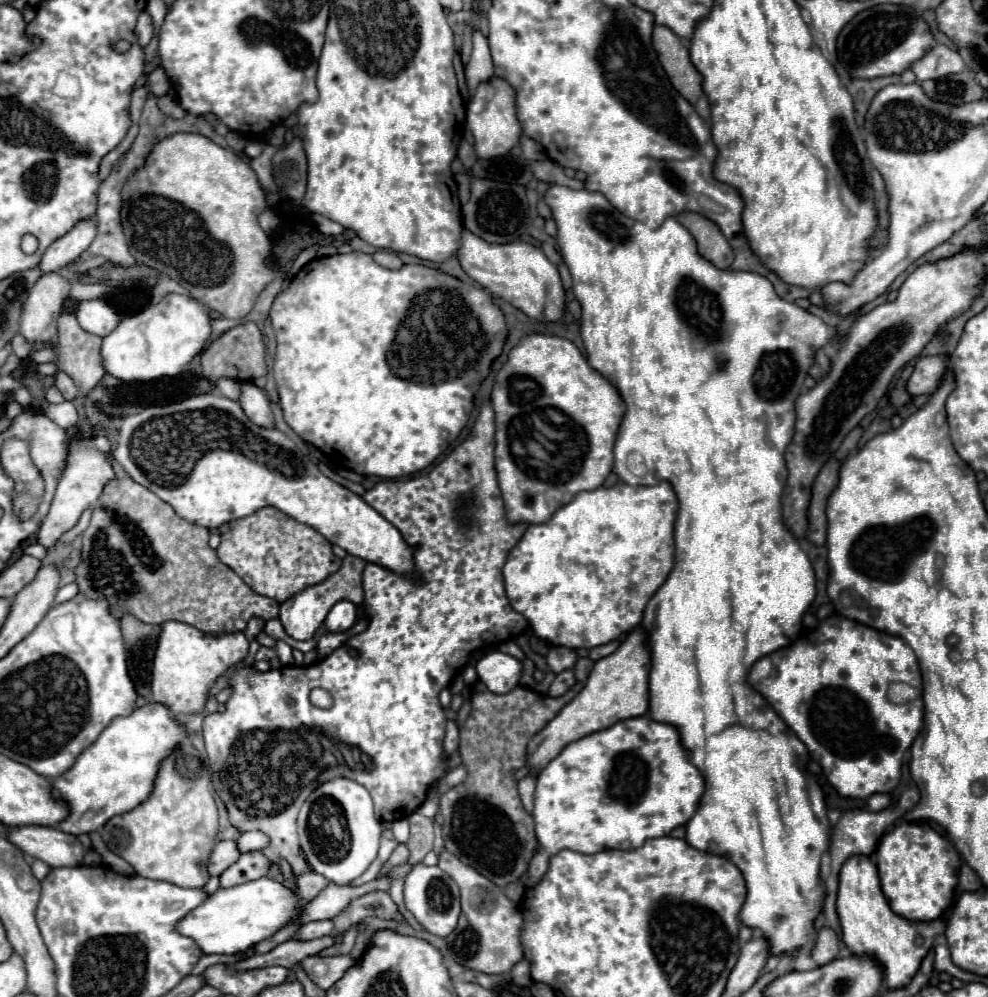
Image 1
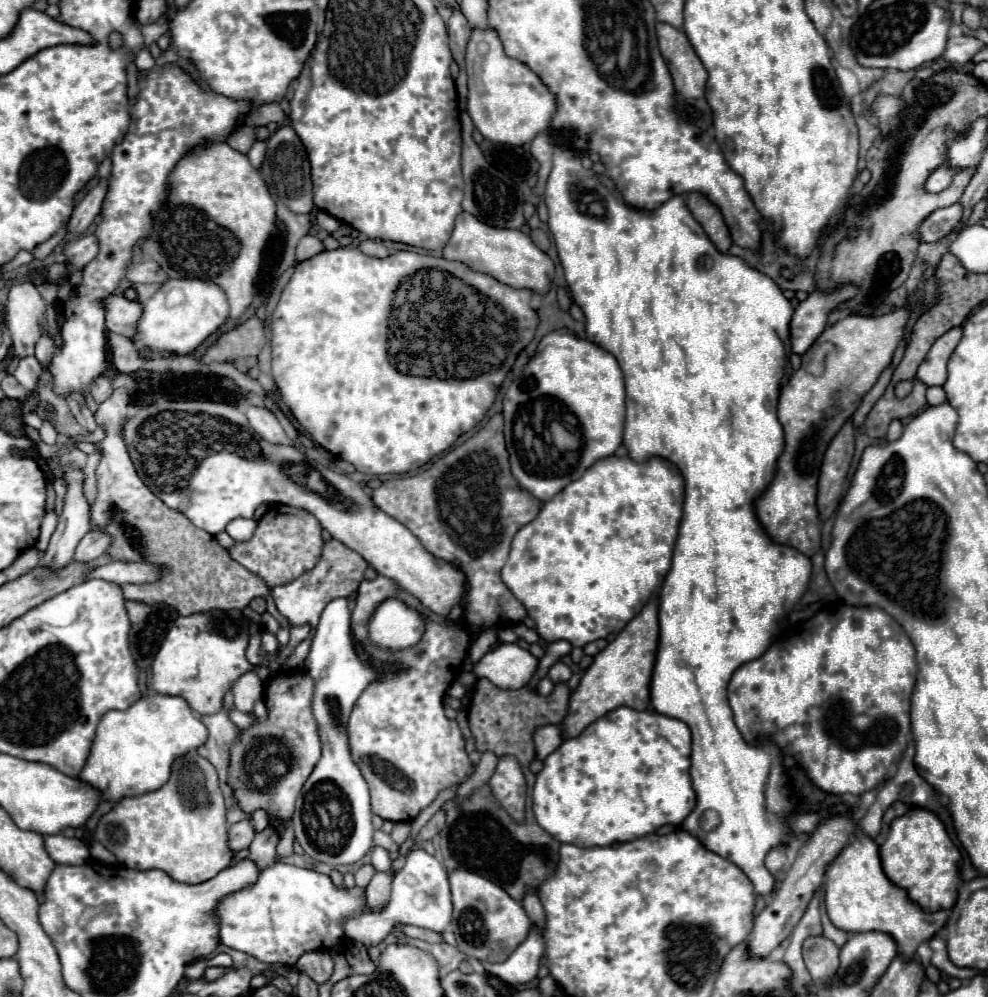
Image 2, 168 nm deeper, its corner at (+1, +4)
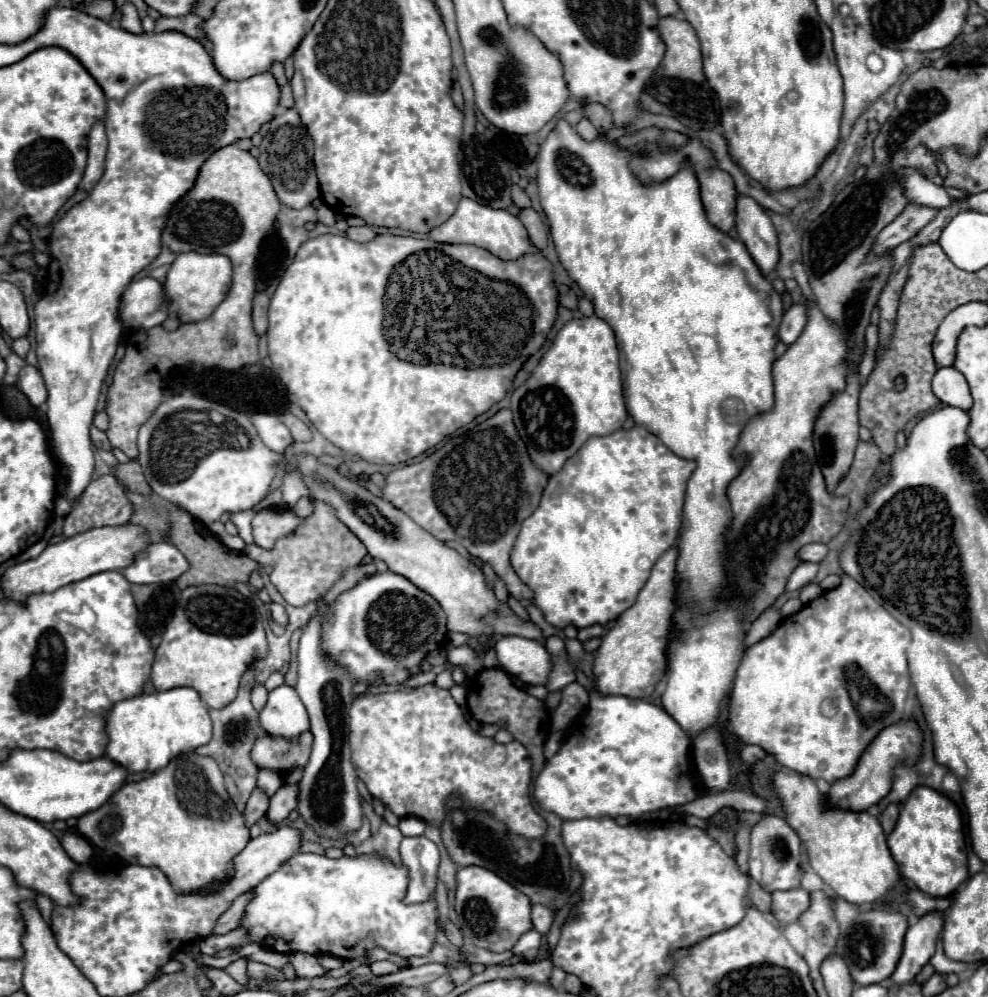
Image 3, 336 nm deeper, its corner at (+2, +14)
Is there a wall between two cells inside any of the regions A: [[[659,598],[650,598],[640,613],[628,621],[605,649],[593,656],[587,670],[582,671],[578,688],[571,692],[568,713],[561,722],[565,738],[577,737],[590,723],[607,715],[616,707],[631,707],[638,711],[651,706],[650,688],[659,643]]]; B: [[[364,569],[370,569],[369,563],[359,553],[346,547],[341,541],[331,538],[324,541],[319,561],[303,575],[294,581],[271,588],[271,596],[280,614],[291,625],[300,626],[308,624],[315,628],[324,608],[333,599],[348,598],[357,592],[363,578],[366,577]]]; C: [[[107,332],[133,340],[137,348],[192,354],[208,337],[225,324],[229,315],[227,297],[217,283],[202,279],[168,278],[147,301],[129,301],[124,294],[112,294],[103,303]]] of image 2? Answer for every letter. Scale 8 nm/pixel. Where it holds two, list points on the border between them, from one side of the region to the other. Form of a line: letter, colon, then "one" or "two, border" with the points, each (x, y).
A: one
B: one
C: two, border (142, 303), (137, 321), (133, 339)

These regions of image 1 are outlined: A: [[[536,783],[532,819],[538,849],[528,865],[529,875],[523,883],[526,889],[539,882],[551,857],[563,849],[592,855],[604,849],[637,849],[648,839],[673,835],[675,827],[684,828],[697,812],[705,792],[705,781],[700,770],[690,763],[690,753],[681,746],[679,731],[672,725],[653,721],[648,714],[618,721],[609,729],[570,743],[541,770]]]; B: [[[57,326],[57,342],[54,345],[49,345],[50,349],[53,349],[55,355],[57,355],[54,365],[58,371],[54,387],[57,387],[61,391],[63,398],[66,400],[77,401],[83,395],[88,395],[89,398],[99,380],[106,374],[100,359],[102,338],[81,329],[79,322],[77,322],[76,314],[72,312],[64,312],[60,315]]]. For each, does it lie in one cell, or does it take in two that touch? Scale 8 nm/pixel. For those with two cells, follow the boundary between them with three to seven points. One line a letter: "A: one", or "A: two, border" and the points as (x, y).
A: one
B: two, border (58, 370), (62, 370), (72, 380), (79, 396)

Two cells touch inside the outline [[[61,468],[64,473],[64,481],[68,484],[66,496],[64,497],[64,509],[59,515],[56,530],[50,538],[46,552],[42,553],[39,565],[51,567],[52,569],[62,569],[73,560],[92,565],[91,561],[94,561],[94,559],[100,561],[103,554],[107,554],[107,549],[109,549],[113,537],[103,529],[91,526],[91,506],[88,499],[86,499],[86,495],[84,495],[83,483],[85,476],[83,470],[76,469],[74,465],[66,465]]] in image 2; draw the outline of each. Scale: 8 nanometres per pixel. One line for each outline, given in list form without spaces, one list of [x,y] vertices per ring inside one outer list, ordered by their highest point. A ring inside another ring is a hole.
[[[66,465],[61,468],[64,473],[64,481],[68,484],[66,496],[64,497],[64,509],[59,515],[56,530],[54,530],[50,538],[46,552],[42,553],[39,564],[52,569],[62,569],[62,567],[66,567],[68,563],[74,560],[74,552],[78,543],[91,528],[91,506],[88,499],[86,499],[86,495],[84,495],[83,483],[85,476],[83,470],[76,469],[74,465]]]
[[[91,526],[88,533],[78,543],[74,552],[74,560],[88,565],[92,565],[91,561],[94,561],[94,559],[100,561],[103,554],[107,554],[107,549],[109,549],[112,540],[112,535],[109,535],[106,531]]]

